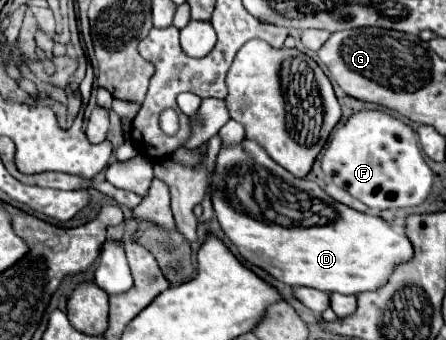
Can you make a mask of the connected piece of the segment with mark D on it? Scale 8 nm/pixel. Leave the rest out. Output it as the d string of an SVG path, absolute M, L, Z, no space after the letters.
M241 141L237 145L221 147L215 169L209 175L209 195L221 229L239 249L241 257L277 281L293 287L303 285L325 293L337 291L343 295L357 295L385 285L393 269L401 261L409 261L413 257L413 245L401 229L385 223L377 215L359 213L343 203L337 203L309 179L293 177L255 141Z

